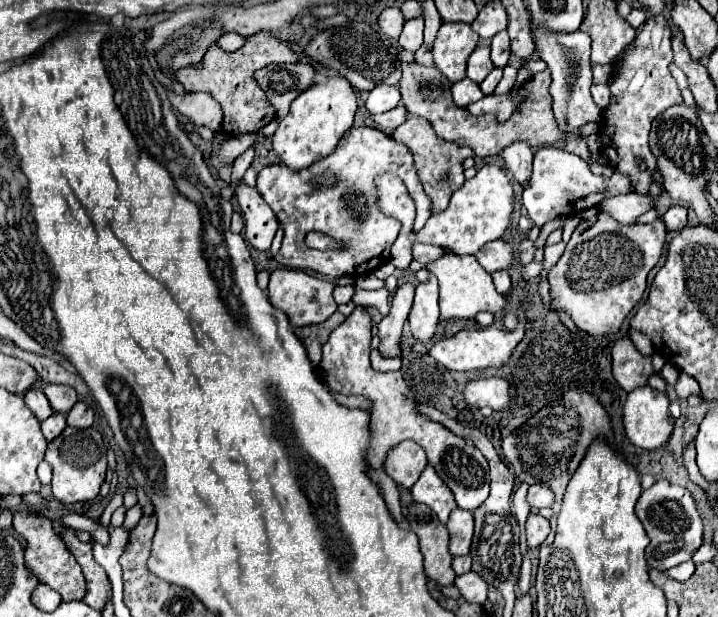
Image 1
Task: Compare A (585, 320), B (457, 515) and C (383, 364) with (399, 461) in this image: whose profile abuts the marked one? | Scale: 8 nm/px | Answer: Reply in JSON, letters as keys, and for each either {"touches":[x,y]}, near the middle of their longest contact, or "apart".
{"A":"apart","B":"apart","C":"apart"}

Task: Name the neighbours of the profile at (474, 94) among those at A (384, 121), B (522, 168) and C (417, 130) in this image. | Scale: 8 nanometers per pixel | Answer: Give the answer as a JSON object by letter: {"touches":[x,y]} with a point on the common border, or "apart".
{"A":"apart","B":"apart","C":"apart"}

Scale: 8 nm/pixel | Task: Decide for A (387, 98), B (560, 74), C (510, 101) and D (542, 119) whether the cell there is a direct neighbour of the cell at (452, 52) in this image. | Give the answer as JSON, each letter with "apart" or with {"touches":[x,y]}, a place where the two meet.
{"A":"apart","B":"apart","C":"apart","D":{"touches":[442,73]}}

